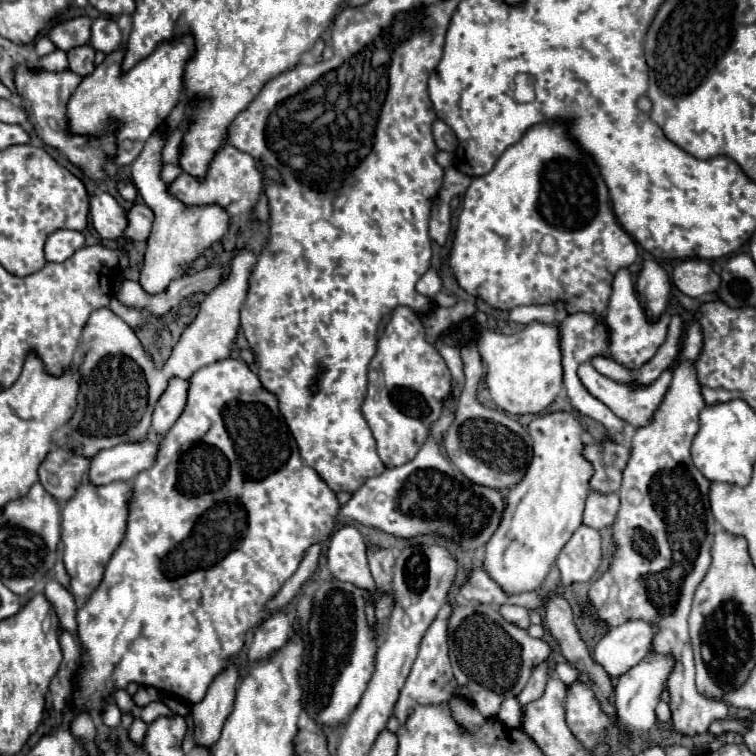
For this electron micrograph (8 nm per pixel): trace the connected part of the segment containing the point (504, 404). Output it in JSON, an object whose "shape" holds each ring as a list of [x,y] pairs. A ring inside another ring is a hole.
{"shape":[[[531,322],[523,330],[515,334],[501,334],[495,330],[485,330],[479,334],[479,350],[481,358],[487,366],[487,388],[491,392],[491,400],[497,408],[509,414],[541,414],[561,392],[563,388],[563,364],[561,364],[561,344],[559,344],[559,326],[545,322]]]}

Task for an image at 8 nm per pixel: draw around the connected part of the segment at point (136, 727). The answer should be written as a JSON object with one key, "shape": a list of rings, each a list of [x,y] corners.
{"shape":[[[135,718],[131,728],[129,728],[129,738],[135,742],[135,744],[141,744],[143,738],[145,738],[145,730],[147,730],[147,724],[141,720],[141,718]]]}

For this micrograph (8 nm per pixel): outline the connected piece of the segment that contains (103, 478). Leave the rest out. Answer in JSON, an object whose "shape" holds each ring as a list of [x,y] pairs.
{"shape":[[[145,438],[141,442],[123,442],[109,450],[101,450],[91,460],[89,480],[93,484],[109,484],[115,480],[133,480],[139,472],[157,460],[159,442]]]}

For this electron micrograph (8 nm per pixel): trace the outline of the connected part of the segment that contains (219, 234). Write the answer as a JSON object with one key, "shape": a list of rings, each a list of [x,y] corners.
{"shape":[[[155,130],[149,136],[149,140],[145,142],[143,152],[131,164],[133,184],[137,186],[143,202],[155,214],[153,230],[151,230],[151,236],[147,240],[145,264],[141,268],[141,278],[139,278],[139,284],[143,286],[143,290],[149,290],[149,294],[163,292],[171,280],[183,276],[187,272],[189,264],[205,248],[209,248],[213,242],[223,238],[223,234],[229,230],[229,222],[231,222],[231,216],[227,214],[227,210],[217,206],[217,204],[185,206],[179,198],[169,194],[169,184],[161,178],[163,146],[165,146],[165,138],[161,136],[159,130]]]}

